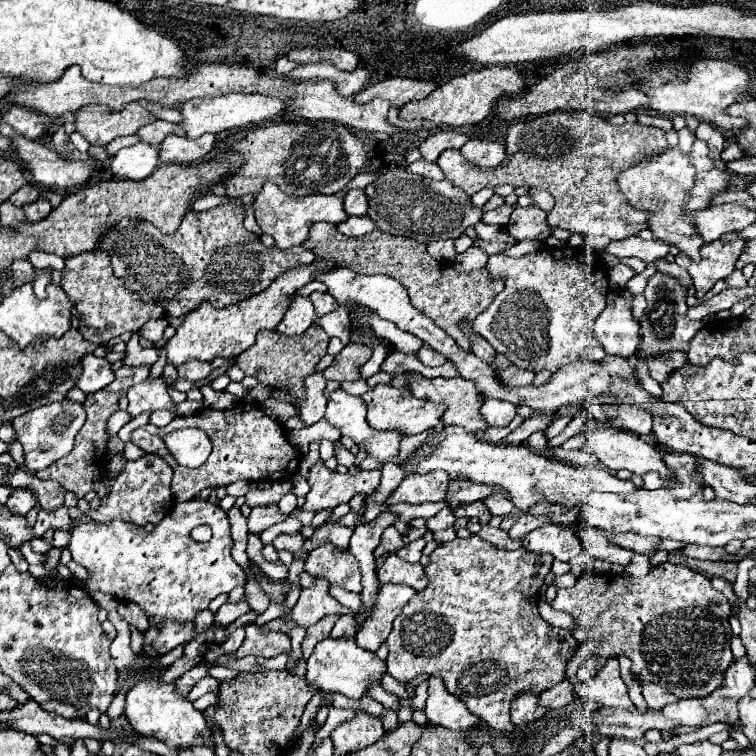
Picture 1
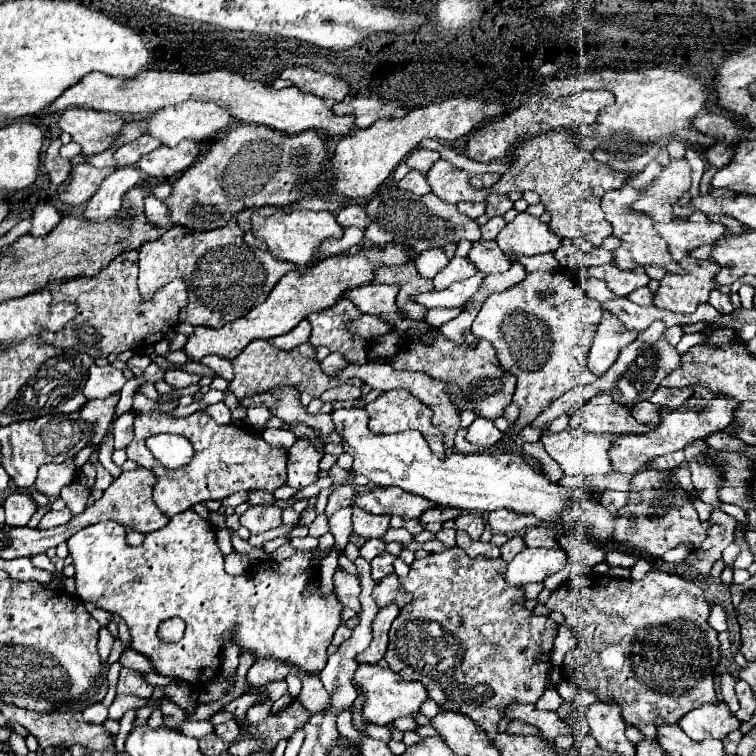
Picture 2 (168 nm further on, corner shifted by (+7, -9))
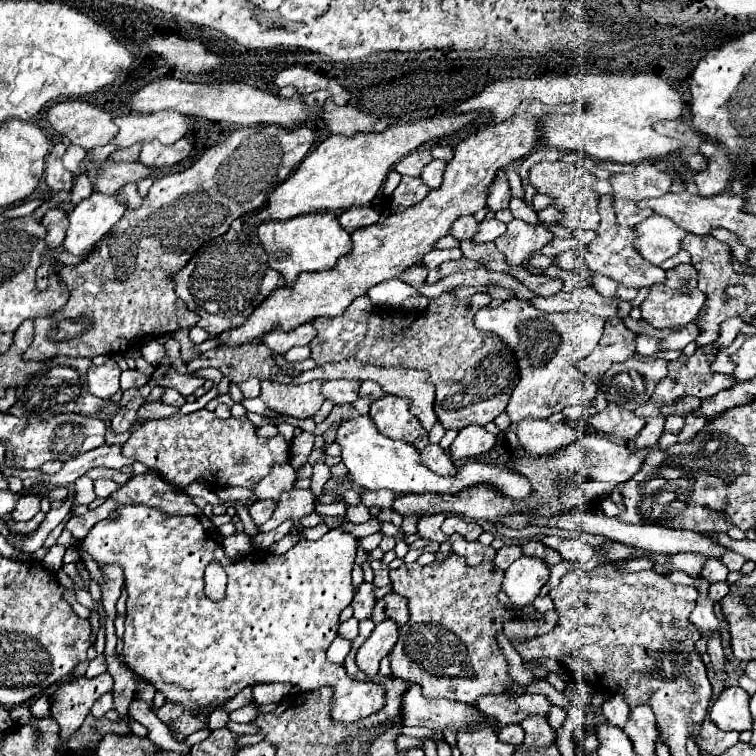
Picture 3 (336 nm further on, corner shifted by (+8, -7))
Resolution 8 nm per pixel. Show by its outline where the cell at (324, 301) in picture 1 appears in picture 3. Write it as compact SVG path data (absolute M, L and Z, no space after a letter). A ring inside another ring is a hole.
M444 293L438 299L430 299L426 311L408 313L402 309L396 311L376 309L368 301L368 297L362 295L356 301L352 301L352 305L344 311L344 315L318 317L312 321L312 325L318 331L318 335L310 343L312 359L318 365L338 363L346 359L360 359L360 363L376 365L376 367L412 367L412 369L428 371L432 383L436 385L434 411L444 429L462 429L470 423L486 425L506 409L506 403L518 383L518 365L516 365L516 357L512 355L512 349L492 333L484 333L474 327L474 313L486 305L488 305L486 293L476 293L466 299L456 299L450 293Z

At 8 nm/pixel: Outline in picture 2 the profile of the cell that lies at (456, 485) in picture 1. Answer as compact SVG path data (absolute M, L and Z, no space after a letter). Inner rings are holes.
M453 507L429 509L429 511L425 511L425 515L421 515L421 525L423 525L423 529L427 529L431 533L439 533L441 531L441 525L445 521L449 521L449 519L455 519L457 515L461 515L461 511L457 511Z

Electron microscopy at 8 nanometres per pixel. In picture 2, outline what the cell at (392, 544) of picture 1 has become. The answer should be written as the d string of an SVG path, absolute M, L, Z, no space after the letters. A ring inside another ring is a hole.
M381 553L377 555L373 561L371 561L371 575L375 581L381 581L383 577L391 575L393 573L393 561L397 557L391 555L391 553Z

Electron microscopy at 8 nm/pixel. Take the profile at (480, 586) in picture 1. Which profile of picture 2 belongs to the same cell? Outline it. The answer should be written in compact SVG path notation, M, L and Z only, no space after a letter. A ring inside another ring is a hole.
M459 547L441 551L441 553L431 553L419 561L411 563L411 571L405 577L399 577L401 585L405 587L405 591L409 591L413 595L413 601L409 605L405 605L399 613L399 617L393 621L391 631L389 631L389 649L385 653L385 661L389 663L389 667L399 673L403 679L413 679L413 681L421 681L425 685L425 689L429 691L429 697L441 705L445 711L455 711L455 713L463 713L467 717L471 717L491 739L497 735L497 723L501 719L501 711L505 711L505 707L509 703L537 703L537 699L545 693L547 685L549 685L549 677L547 677L547 663L545 663L545 653L553 649L553 639L557 635L557 623L549 617L539 617L533 611L525 609L525 597L523 597L523 589L515 589L509 587L505 583L505 571L507 571L507 563L503 559L485 559L485 557L477 557L477 559L469 559L465 555L465 551L461 551Z

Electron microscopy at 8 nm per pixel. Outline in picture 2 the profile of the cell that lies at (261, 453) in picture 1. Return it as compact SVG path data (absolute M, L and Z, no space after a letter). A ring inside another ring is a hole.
M161 411L135 415L135 439L125 447L127 457L135 461L139 467L145 467L155 473L157 483L153 487L153 499L157 507L173 517L191 509L195 503L203 503L209 499L221 501L237 491L269 491L283 487L287 483L287 451L283 447L269 445L265 439L249 433L239 425L217 425L207 413L193 413L189 417L171 417ZM157 433L177 433L191 441L195 455L193 459L181 467L181 471L167 471L159 461L153 459L151 451L145 445L145 439Z

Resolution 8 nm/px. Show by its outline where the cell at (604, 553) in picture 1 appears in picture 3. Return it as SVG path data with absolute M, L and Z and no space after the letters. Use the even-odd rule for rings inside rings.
M548 535L548 537L542 537L542 543L556 549L564 559L578 559L580 563L586 563L594 555L594 549L588 549L588 545L582 541L572 541L572 539Z

